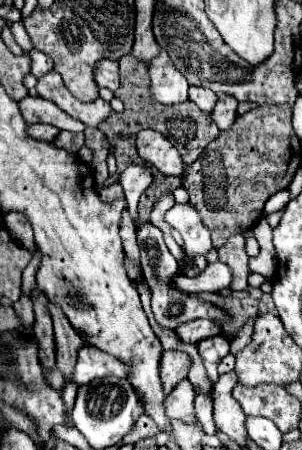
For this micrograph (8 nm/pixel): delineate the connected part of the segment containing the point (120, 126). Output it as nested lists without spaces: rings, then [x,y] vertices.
[[[126,54],[118,62],[120,62],[120,88],[114,92],[114,98],[118,98],[124,104],[124,110],[122,112],[112,112],[106,118],[106,122],[102,122],[98,126],[98,130],[106,138],[110,138],[110,144],[114,146],[114,156],[116,156],[118,170],[124,170],[128,164],[142,162],[142,158],[136,152],[134,140],[136,140],[136,134],[144,128],[152,128],[152,130],[164,134],[166,138],[170,138],[172,144],[182,154],[182,160],[186,164],[194,162],[202,154],[202,150],[208,146],[208,142],[212,142],[220,132],[218,126],[212,122],[212,116],[204,114],[192,100],[182,102],[178,106],[162,106],[162,104],[154,102],[150,92],[148,92],[148,82],[150,80],[148,80],[146,64],[142,64],[132,54]]]

